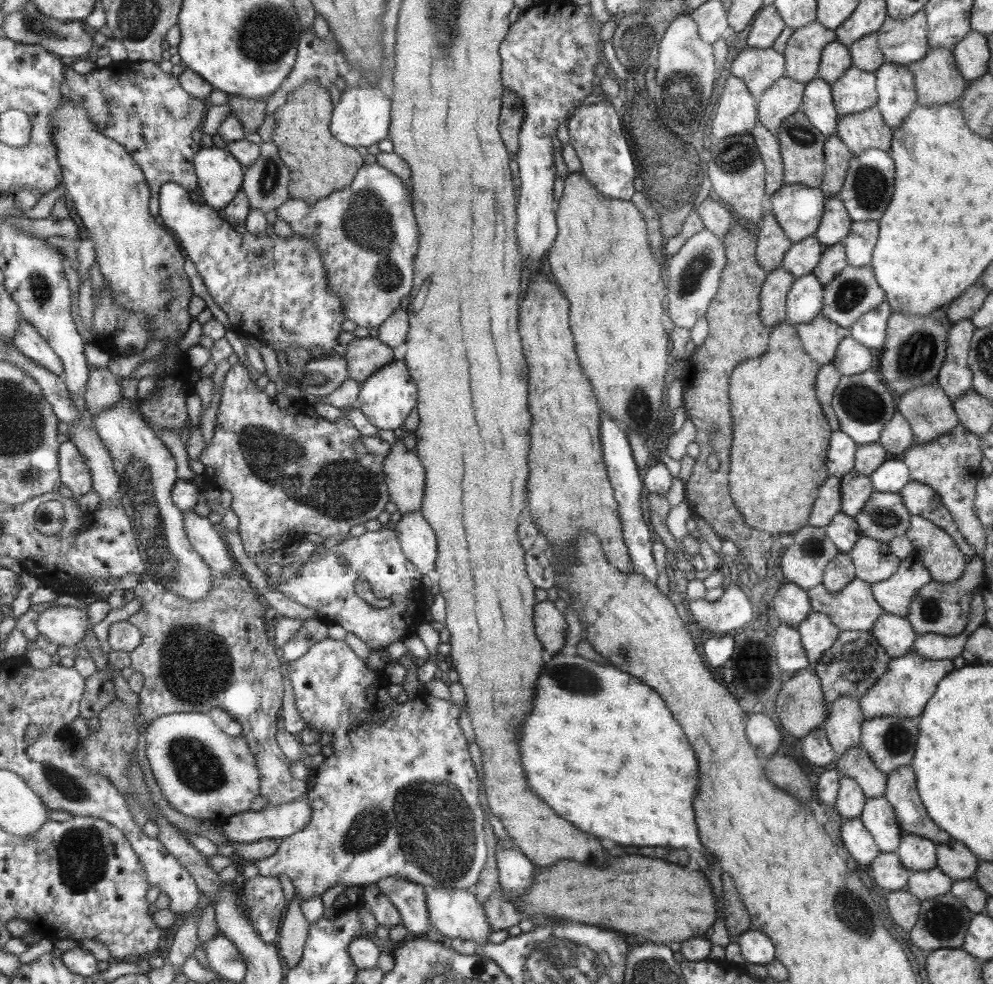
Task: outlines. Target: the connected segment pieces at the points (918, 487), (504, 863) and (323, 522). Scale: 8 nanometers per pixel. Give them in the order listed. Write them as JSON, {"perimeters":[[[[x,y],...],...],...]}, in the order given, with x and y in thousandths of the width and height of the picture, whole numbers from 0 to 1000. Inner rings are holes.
{"perimeters":[[[[917,488],[905,502],[918,524],[937,527],[937,530],[954,540],[972,562],[973,569],[979,570],[983,566],[980,555],[977,555],[976,550],[966,539],[960,523],[956,521],[957,518],[949,511],[948,504],[939,495]]],[[[502,856],[499,857],[498,871],[503,886],[504,902],[516,907],[516,909],[521,912],[528,911],[528,904],[536,898],[536,896],[534,896],[534,894],[536,894],[536,886],[538,886],[536,876],[534,876],[524,864],[520,864],[520,862],[512,863],[504,861]]],[[[240,368],[238,371],[232,373],[222,393],[222,407],[220,410],[216,443],[213,443],[213,449],[209,449],[209,452],[203,458],[200,468],[205,472],[204,490],[222,498],[230,498],[230,500],[234,501],[235,508],[233,516],[241,526],[241,542],[245,549],[246,559],[254,566],[259,561],[272,559],[272,557],[284,558],[292,554],[294,549],[296,549],[296,545],[300,545],[300,543],[322,543],[326,548],[336,545],[336,547],[346,549],[348,548],[346,545],[350,543],[350,539],[352,539],[354,535],[367,533],[371,530],[371,528],[379,527],[379,524],[381,524],[383,520],[389,518],[389,512],[395,510],[395,504],[391,502],[392,496],[388,486],[387,474],[392,461],[393,451],[387,449],[382,442],[365,445],[363,440],[361,440],[360,434],[354,431],[351,422],[340,424],[338,429],[331,429],[321,423],[311,408],[297,409],[288,415],[278,415],[278,413],[270,413],[270,411],[264,407],[264,413],[262,413],[262,427],[260,427],[260,394],[258,394],[257,388],[252,386],[250,375],[246,374],[246,371]],[[359,449],[365,449],[367,455],[372,458],[367,465],[361,466],[361,464],[359,464],[359,460],[356,460],[356,451],[359,451]]]]}

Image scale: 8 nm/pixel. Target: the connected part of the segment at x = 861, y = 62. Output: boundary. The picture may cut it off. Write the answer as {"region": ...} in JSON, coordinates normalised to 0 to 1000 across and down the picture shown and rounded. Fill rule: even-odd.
{"region":[[[884,34],[874,35],[866,42],[859,43],[855,47],[855,52],[859,58],[859,67],[870,72],[881,74],[893,63],[886,48]]]}

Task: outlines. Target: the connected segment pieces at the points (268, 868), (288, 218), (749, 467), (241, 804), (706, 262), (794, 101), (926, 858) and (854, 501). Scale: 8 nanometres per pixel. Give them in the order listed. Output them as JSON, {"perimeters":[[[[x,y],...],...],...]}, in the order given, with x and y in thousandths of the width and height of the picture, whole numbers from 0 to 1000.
{"perimeters":[[[[332,647],[313,657],[304,669],[290,674],[290,686],[295,697],[301,728],[307,732],[308,738],[318,740],[324,745],[334,745],[335,755],[333,757],[337,763],[329,767],[325,775],[315,784],[318,796],[310,806],[310,813],[315,823],[312,837],[309,837],[306,843],[281,854],[281,861],[274,870],[256,874],[256,876],[262,889],[278,891],[279,888],[288,888],[291,890],[296,899],[297,911],[302,916],[312,916],[316,911],[322,911],[328,904],[336,902],[338,898],[346,898],[348,902],[351,900],[369,901],[379,899],[381,895],[391,891],[408,892],[427,902],[471,903],[481,896],[481,890],[489,878],[491,858],[489,858],[489,846],[487,846],[487,825],[481,813],[483,809],[481,787],[477,785],[475,770],[471,770],[471,756],[469,756],[467,745],[464,740],[461,740],[462,720],[459,720],[456,713],[440,708],[437,709],[437,713],[433,713],[431,708],[419,708],[409,713],[401,713],[401,708],[395,709],[391,701],[394,694],[390,687],[391,683],[390,679],[377,681],[377,677],[373,677],[373,673],[369,673],[369,669],[365,669],[365,665],[361,665],[361,661],[352,657],[352,652],[336,650]]],[[[381,166],[366,169],[352,189],[317,206],[291,201],[278,212],[279,222],[294,231],[295,238],[314,242],[326,263],[327,278],[336,299],[343,302],[347,323],[365,333],[381,333],[403,311],[403,305],[419,290],[417,262],[421,254],[421,230],[411,191],[404,181]]],[[[794,325],[785,330],[777,332],[778,338],[775,342],[775,354],[765,364],[751,366],[743,376],[739,376],[739,384],[735,384],[735,404],[739,404],[738,445],[739,445],[739,478],[735,478],[734,494],[739,494],[739,506],[743,506],[743,514],[747,514],[747,522],[750,529],[759,539],[775,541],[780,547],[787,543],[799,543],[803,539],[815,533],[815,526],[822,512],[822,500],[828,495],[834,486],[832,480],[832,461],[836,453],[836,433],[834,427],[826,415],[826,409],[822,404],[820,388],[823,386],[827,371],[820,368],[819,364],[811,357],[806,340],[803,338],[802,329]]],[[[181,724],[155,731],[147,740],[147,768],[159,799],[172,819],[196,833],[213,833],[225,839],[237,827],[252,824],[254,813],[263,807],[262,780],[251,754],[242,747],[228,746],[209,725]]],[[[712,233],[699,238],[686,253],[672,265],[672,285],[675,297],[674,327],[678,331],[696,335],[705,321],[710,321],[717,303],[725,291],[725,277],[731,268],[728,244],[723,244]]],[[[795,77],[785,79],[772,90],[763,103],[767,128],[782,137],[792,120],[805,113],[808,100],[811,100],[811,90],[812,85],[804,85]]],[[[911,848],[903,867],[908,878],[917,886],[944,881],[944,858],[927,849]]],[[[858,477],[847,486],[847,502],[848,520],[861,526],[880,502],[879,489],[875,483]]]]}

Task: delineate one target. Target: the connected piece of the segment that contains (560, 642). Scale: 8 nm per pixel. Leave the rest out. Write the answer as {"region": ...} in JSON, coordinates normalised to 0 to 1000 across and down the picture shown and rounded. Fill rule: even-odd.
{"region":[[[545,611],[540,616],[542,626],[541,647],[546,657],[554,657],[554,665],[559,666],[566,661],[570,652],[570,629],[562,619],[558,618],[558,612]]]}

